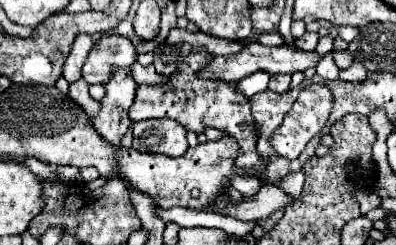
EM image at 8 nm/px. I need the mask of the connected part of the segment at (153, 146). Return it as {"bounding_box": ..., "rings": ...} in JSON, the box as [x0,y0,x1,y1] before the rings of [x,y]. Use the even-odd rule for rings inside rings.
{"bounding_box":[132,119,188,157],"rings":[[[148,119],[134,123],[132,129],[136,151],[180,157],[188,149],[186,129],[172,119]]]}

